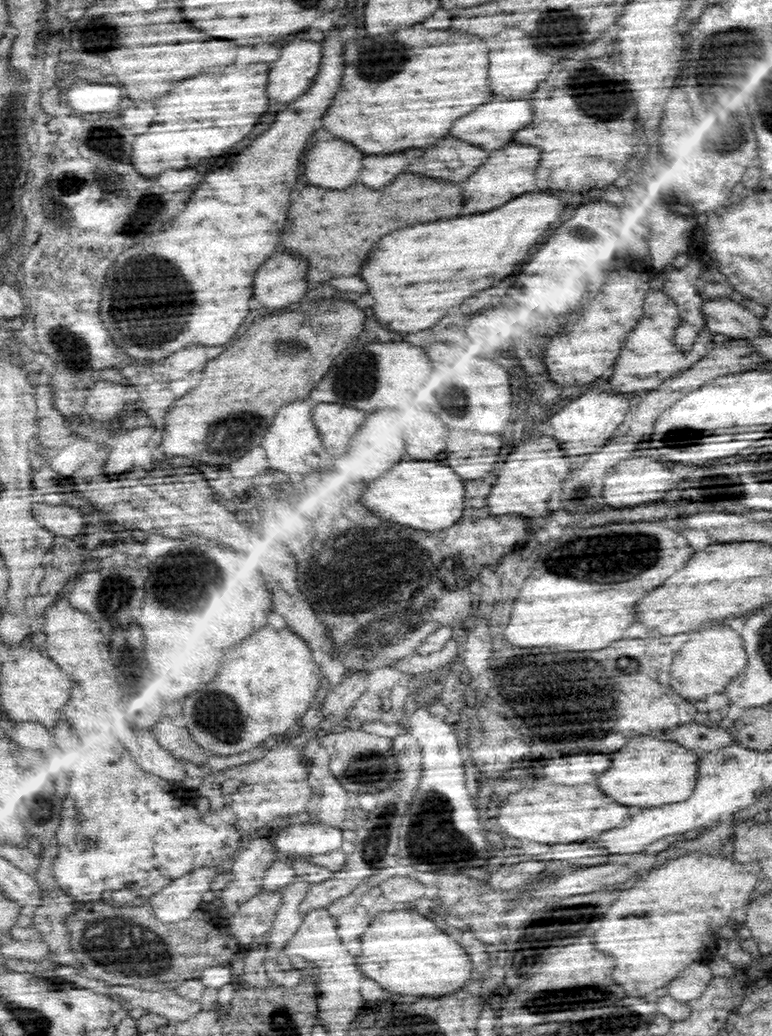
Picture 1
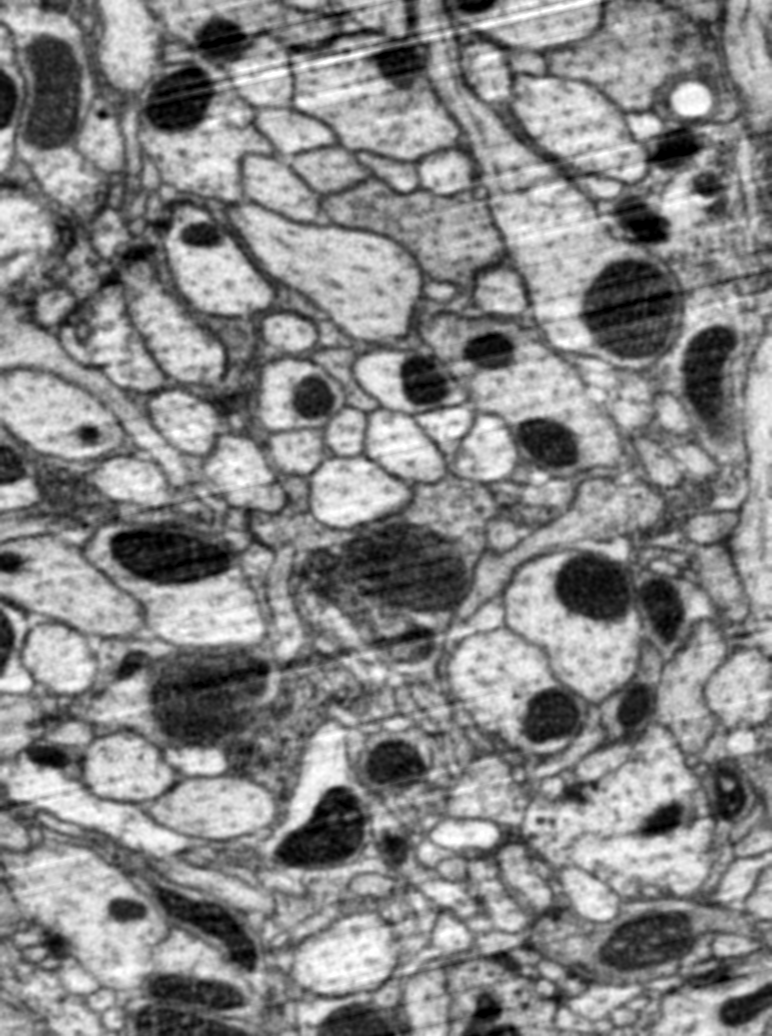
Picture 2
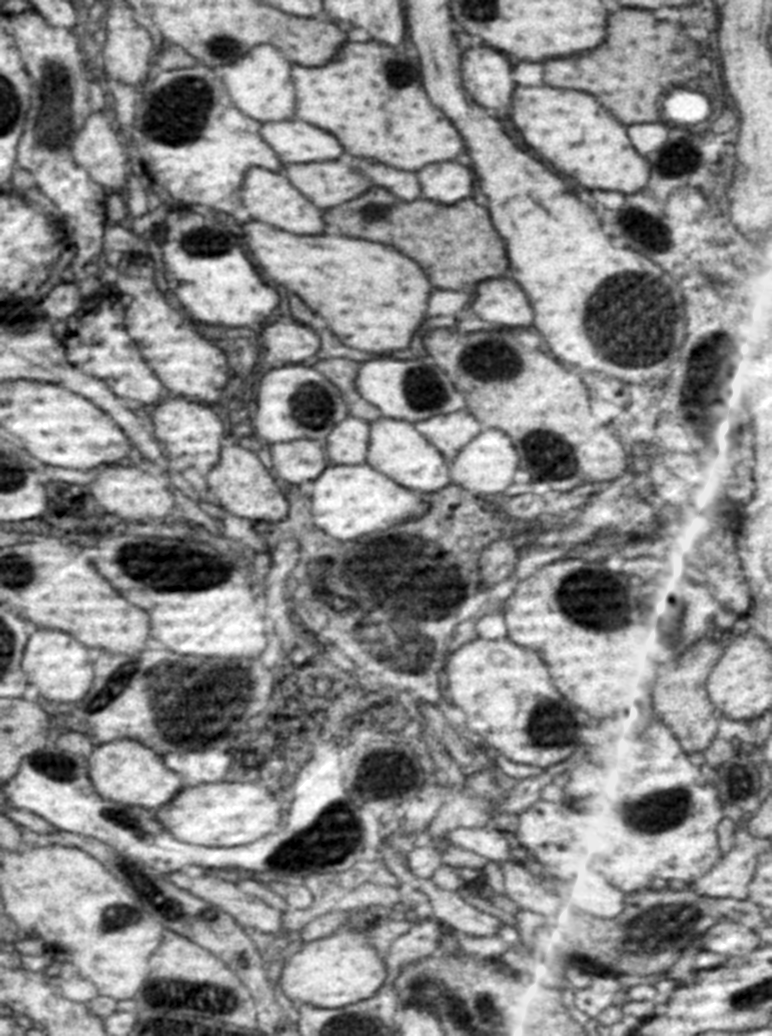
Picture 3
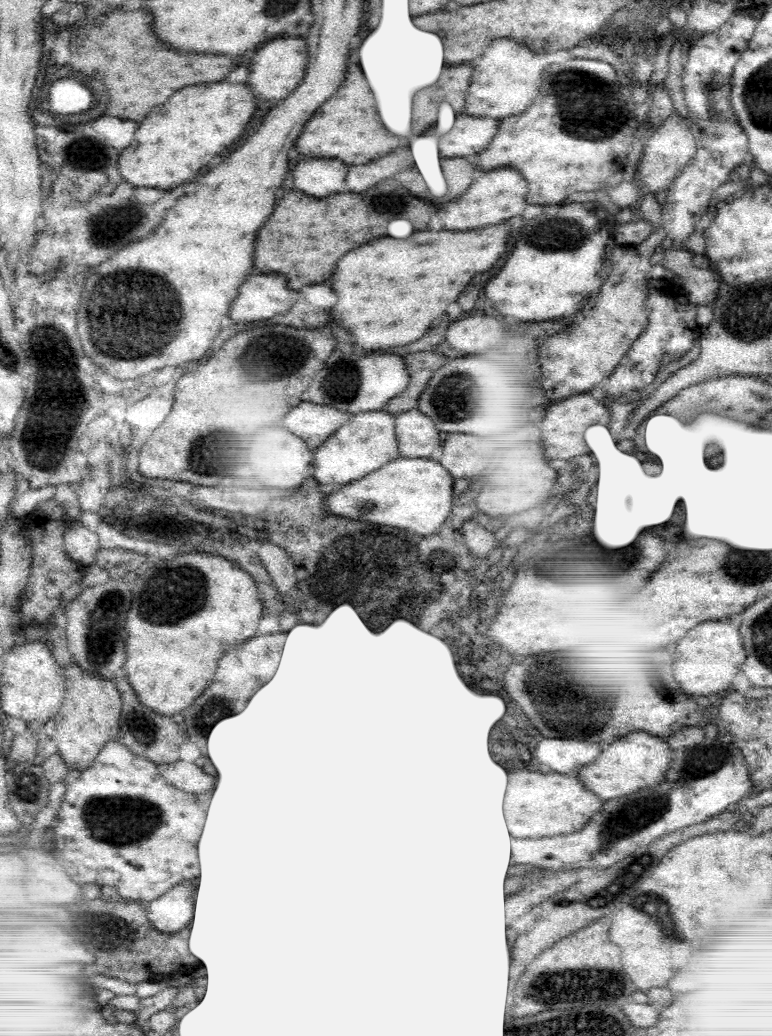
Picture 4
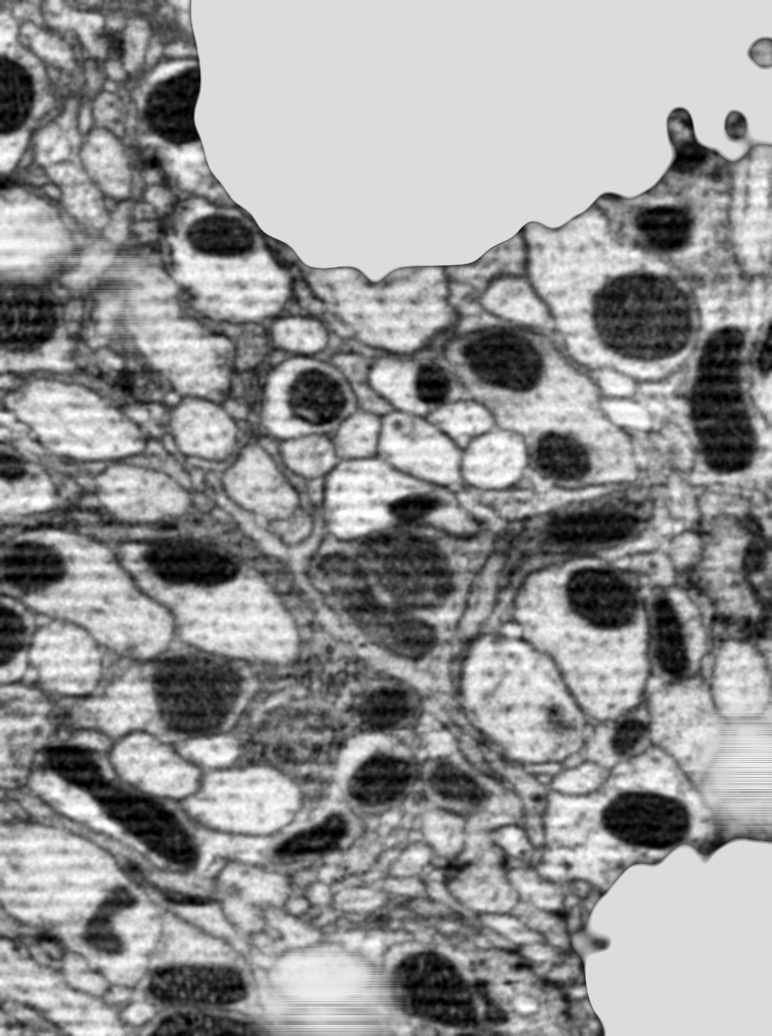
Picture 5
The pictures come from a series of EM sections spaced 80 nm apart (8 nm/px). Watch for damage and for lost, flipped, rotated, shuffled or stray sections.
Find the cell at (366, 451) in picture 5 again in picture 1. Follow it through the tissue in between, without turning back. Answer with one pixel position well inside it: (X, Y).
(425, 434)

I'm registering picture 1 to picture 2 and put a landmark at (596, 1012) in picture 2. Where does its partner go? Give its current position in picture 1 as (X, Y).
(170, 1017)

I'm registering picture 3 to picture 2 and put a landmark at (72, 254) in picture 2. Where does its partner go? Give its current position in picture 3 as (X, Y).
(69, 262)

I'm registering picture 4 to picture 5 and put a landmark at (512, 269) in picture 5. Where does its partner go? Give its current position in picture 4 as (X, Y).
(259, 269)

